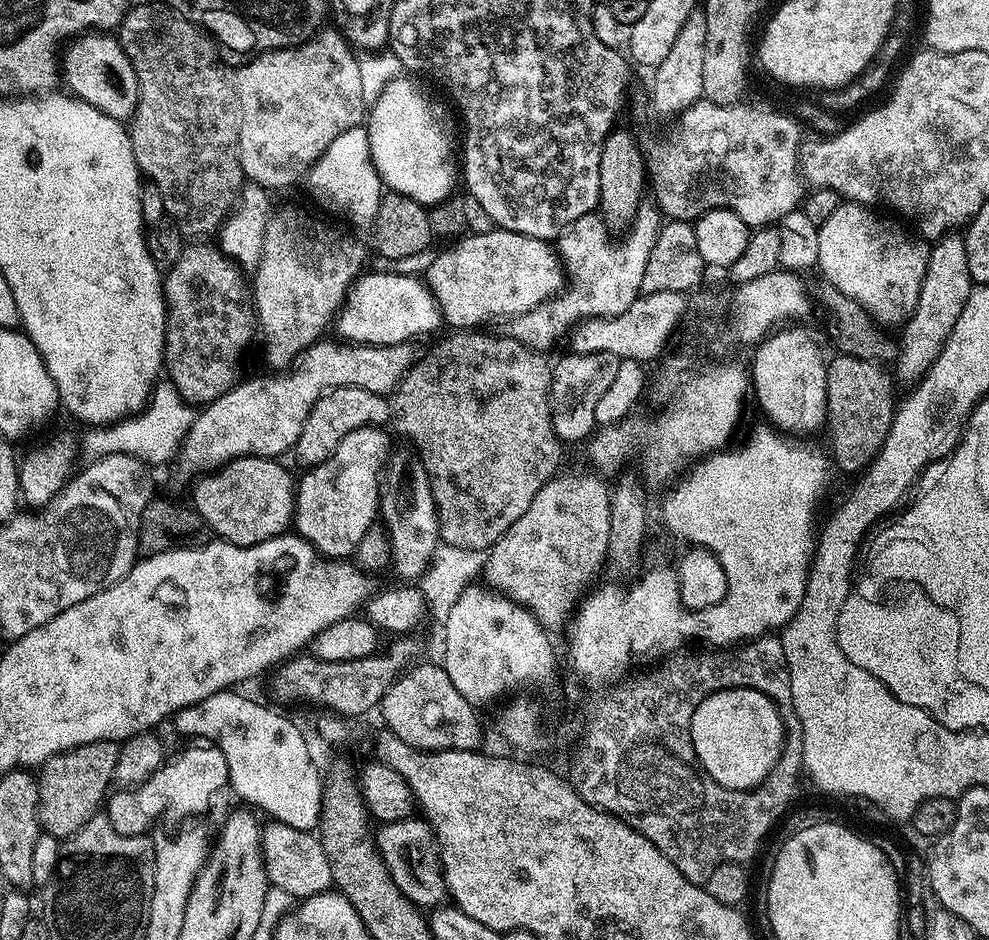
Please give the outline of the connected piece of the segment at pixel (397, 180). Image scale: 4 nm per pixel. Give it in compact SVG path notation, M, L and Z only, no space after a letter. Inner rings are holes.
M406 78L391 81L371 107L366 127L373 164L391 191L406 194L425 206L438 204L453 195L452 187L458 184L458 160L452 157L452 140L418 85Z

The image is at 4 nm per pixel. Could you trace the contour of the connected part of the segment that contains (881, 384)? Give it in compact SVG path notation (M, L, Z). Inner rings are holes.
M836 354L828 365L828 415L826 429L832 439L830 456L844 472L863 473L872 465L872 459L882 450L886 434L890 434L894 403L892 404L891 375L883 372L875 360Z

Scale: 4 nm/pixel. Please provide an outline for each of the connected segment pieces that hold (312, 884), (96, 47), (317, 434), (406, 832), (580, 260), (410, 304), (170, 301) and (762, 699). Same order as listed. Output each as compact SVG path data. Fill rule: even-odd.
M277 822L269 823L262 836L264 866L268 871L271 887L286 890L293 898L307 898L329 891L333 887L332 867L319 835L311 831L292 829Z
M89 30L77 35L69 44L72 45L62 52L62 76L64 72L67 91L110 118L131 121L138 100L138 82L119 39L100 30Z
M335 388L330 390L306 414L306 422L302 422L302 434L298 434L298 442L294 456L304 463L304 466L321 464L338 450L338 442L346 438L346 434L354 434L359 428L384 426L390 420L390 400L387 395L362 390L361 388Z
M409 818L407 820L395 820L389 824L381 823L380 828L375 829L374 845L379 853L384 866L392 881L398 886L398 890L411 902L424 910L431 910L437 905L443 905L446 900L446 889L444 886L444 871L440 869L440 853L436 846L436 835L423 818Z
M641 202L637 206L636 216L627 225L628 233L621 240L612 237L613 229L603 215L587 212L582 218L578 218L558 237L558 252L570 279L568 294L558 294L531 311L515 317L511 321L511 336L536 352L547 353L548 347L564 330L566 332L580 321L592 316L617 316L630 310L630 306L634 306L634 302L642 295L642 274L650 259L650 250L654 250L661 223L661 209L652 202Z
M385 270L372 272L369 276L361 275L348 289L334 327L341 341L355 346L381 348L388 344L415 341L415 336L424 336L441 324L442 315L436 297L419 275L404 276L401 272Z
M198 242L194 248L192 246L185 247L181 257L178 258L176 264L172 268L167 269L166 275L163 277L162 283L164 285L164 303L168 313L168 327L164 330L164 364L166 365L167 379L175 385L177 390L183 394L185 400L191 402L196 406L206 406L212 401L217 400L222 394L226 394L235 386L241 379L240 373L240 359L244 356L244 351L248 348L248 343L252 340L252 324L254 328L254 312L248 304L244 301L244 282L240 278L241 271L225 256L219 247L206 248L205 243Z
M722 688L700 700L690 722L696 761L718 786L735 792L757 788L774 770L784 750L784 719L766 694L753 688Z

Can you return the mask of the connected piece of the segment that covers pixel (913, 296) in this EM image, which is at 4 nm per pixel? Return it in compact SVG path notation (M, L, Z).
M841 202L838 210L834 210L834 214L830 214L830 218L819 225L818 268L824 271L823 279L842 294L858 301L872 315L873 320L884 326L903 325L918 306L918 294L922 294L922 278L926 278L926 266L930 258L929 241L911 231L904 232L903 226L899 224L901 221L896 220L879 216L876 210L866 204Z

